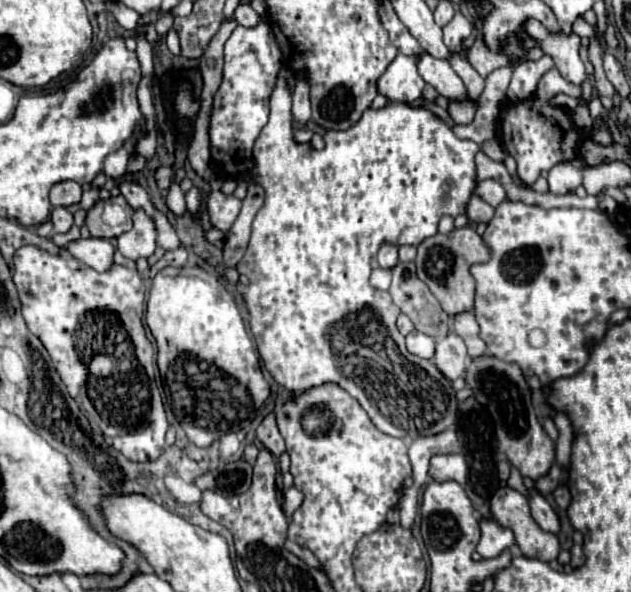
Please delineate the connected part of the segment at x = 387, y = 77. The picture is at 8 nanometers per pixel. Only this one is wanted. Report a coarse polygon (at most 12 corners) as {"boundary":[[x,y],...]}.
{"boundary":[[397,54],[377,80],[391,102],[413,102],[425,82],[415,58]]}

